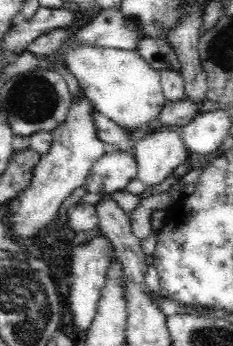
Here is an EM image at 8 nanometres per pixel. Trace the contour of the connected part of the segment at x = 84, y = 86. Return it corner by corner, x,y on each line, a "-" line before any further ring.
69,46
65,59
66,70
77,79
80,89
91,101
94,110
131,134
140,132
152,123
166,105
159,71
148,65
135,50

